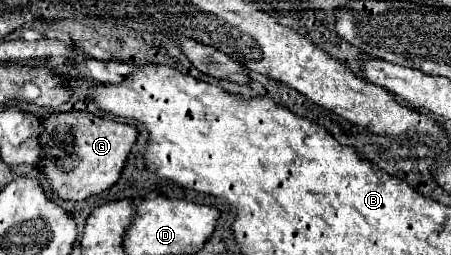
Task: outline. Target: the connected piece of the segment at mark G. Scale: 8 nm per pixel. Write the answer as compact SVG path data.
M61 112L61 114L51 114L45 122L43 122L45 130L41 134L41 148L43 148L43 158L39 162L43 174L49 178L55 194L63 200L85 200L93 194L101 194L105 190L109 190L121 176L127 156L139 136L139 130L131 124L121 124L115 120L107 120L101 116L95 116L91 112Z

